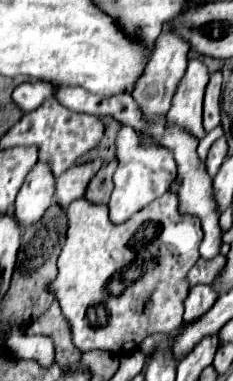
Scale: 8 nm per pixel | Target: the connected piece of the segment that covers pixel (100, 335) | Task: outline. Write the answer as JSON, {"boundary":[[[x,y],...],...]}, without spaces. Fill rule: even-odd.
{"boundary":[[[174,193],[158,197],[154,203],[130,217],[130,221],[120,225],[114,225],[108,219],[104,203],[92,203],[84,197],[72,201],[68,207],[66,243],[58,257],[58,277],[50,283],[50,289],[54,291],[66,321],[72,325],[72,341],[80,351],[102,349],[118,355],[128,353],[138,349],[146,337],[154,333],[172,333],[176,331],[176,325],[182,325],[184,297],[190,291],[186,275],[198,261],[198,245],[202,241],[202,233],[196,229],[192,219],[198,217],[180,217]]]}

